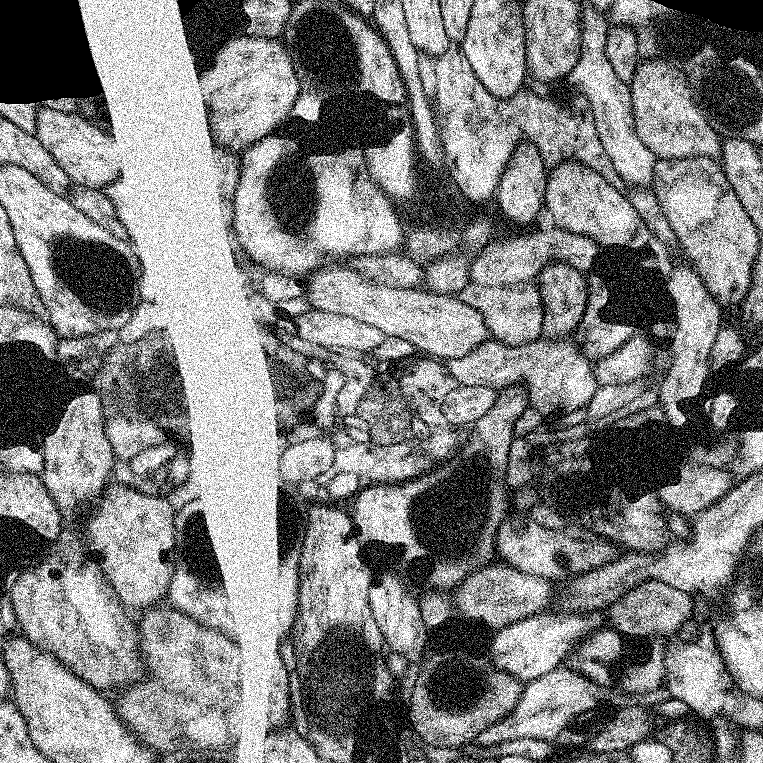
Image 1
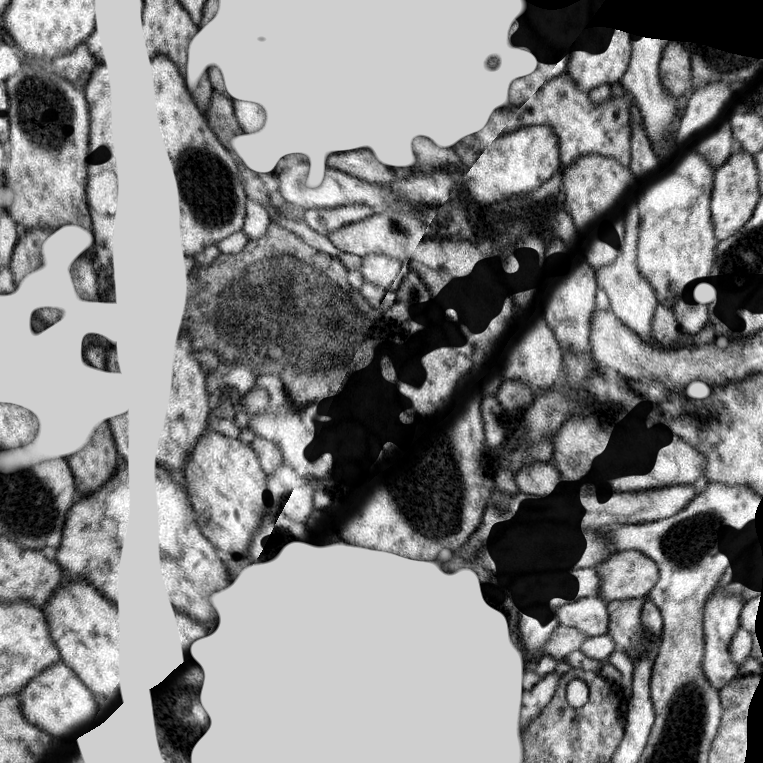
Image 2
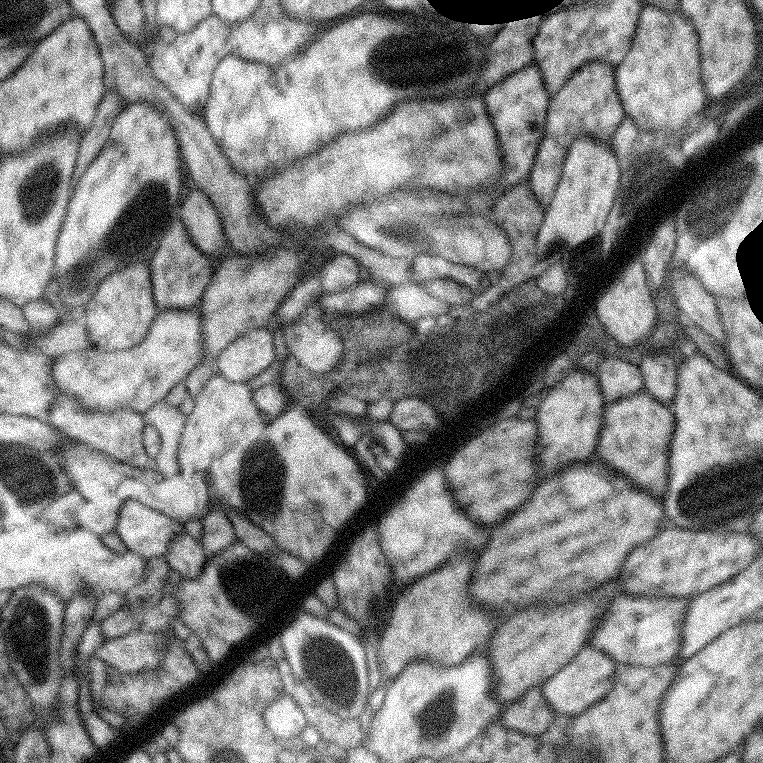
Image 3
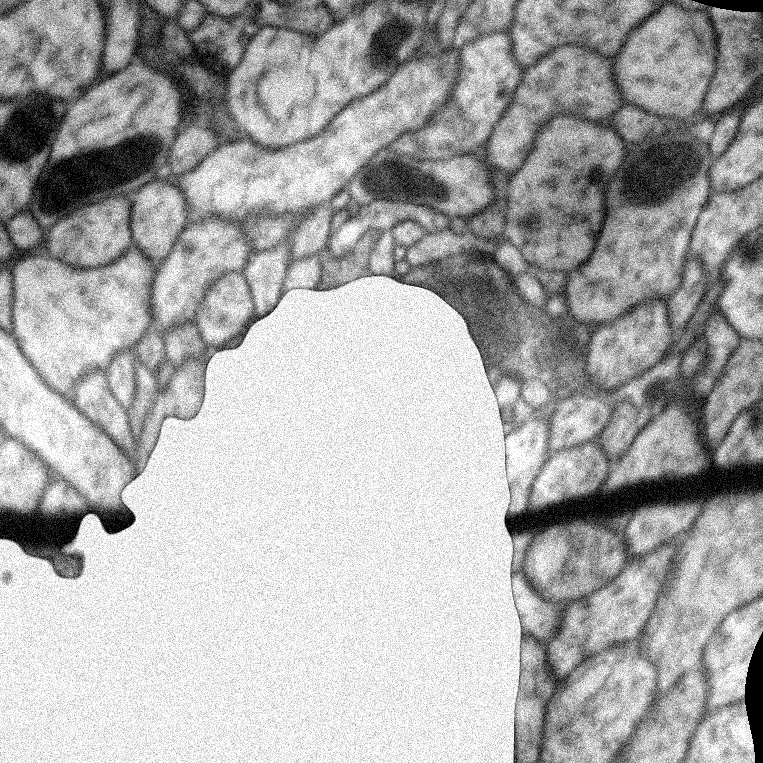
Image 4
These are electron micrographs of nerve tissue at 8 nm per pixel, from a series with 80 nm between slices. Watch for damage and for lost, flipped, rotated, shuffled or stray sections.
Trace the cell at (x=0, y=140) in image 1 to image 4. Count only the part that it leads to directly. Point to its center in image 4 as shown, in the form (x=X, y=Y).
(x=572, y=84)

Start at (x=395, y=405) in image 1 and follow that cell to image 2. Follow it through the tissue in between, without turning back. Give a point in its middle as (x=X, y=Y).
(x=287, y=306)

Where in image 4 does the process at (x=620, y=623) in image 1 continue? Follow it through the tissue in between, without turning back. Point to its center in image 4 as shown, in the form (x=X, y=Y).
(x=12, y=486)

